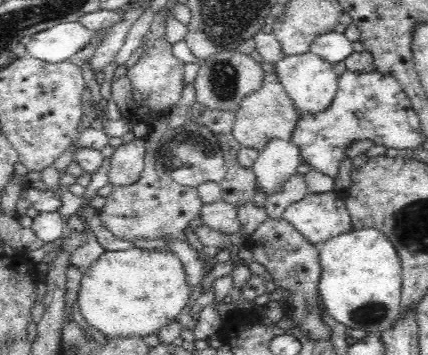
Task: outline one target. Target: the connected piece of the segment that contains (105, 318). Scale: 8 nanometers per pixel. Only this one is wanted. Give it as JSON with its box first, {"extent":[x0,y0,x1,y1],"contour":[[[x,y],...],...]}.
{"extent":[77,248,192,338],"contour":[[[129,248],[121,251],[105,251],[93,266],[82,274],[77,300],[81,314],[89,326],[100,330],[107,338],[129,335],[157,335],[157,331],[173,322],[191,298],[192,286],[185,274],[184,263],[174,252],[167,250],[141,250]]]}

